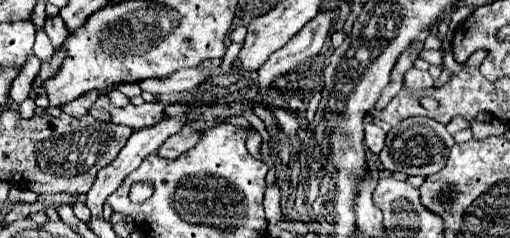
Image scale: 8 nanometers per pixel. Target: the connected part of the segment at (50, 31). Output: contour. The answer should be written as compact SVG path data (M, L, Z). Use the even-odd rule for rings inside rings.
M47 16L45 18L45 32L47 32L47 36L55 48L59 48L59 44L63 44L65 38L69 36L69 30L59 16Z

